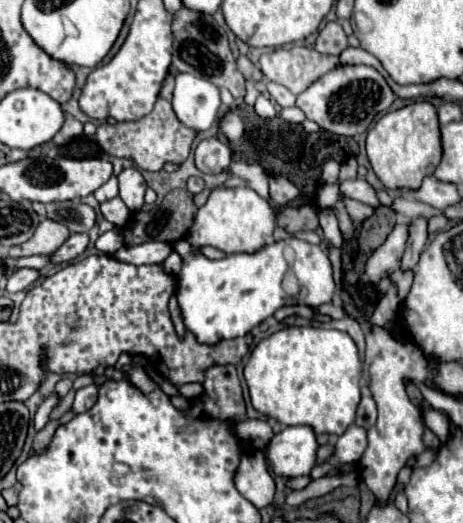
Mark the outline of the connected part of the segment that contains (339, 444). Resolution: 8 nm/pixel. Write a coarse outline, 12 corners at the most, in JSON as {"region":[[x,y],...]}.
{"region":[[352,426],[336,440],[334,456],[310,472],[310,480],[338,464],[358,462],[366,450],[366,430]]}

